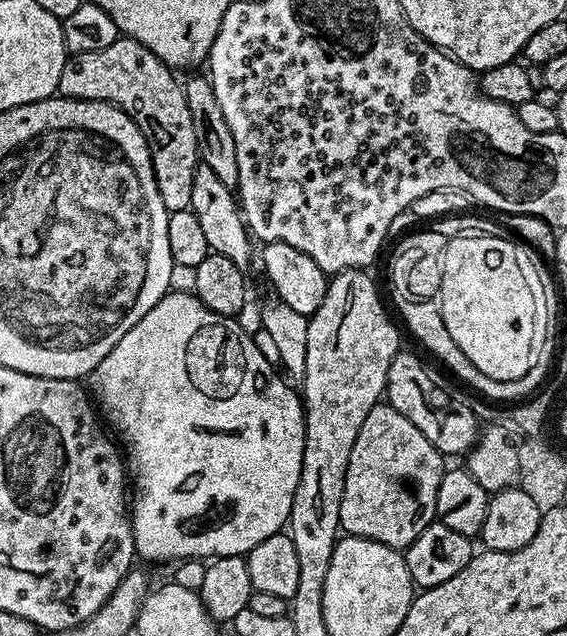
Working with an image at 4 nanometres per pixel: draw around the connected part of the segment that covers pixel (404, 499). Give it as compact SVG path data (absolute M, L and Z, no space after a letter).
M387 403L376 405L354 439L342 491L340 527L349 537L365 537L391 549L408 549L426 527L437 520L438 483L446 471L445 458L402 415Z

